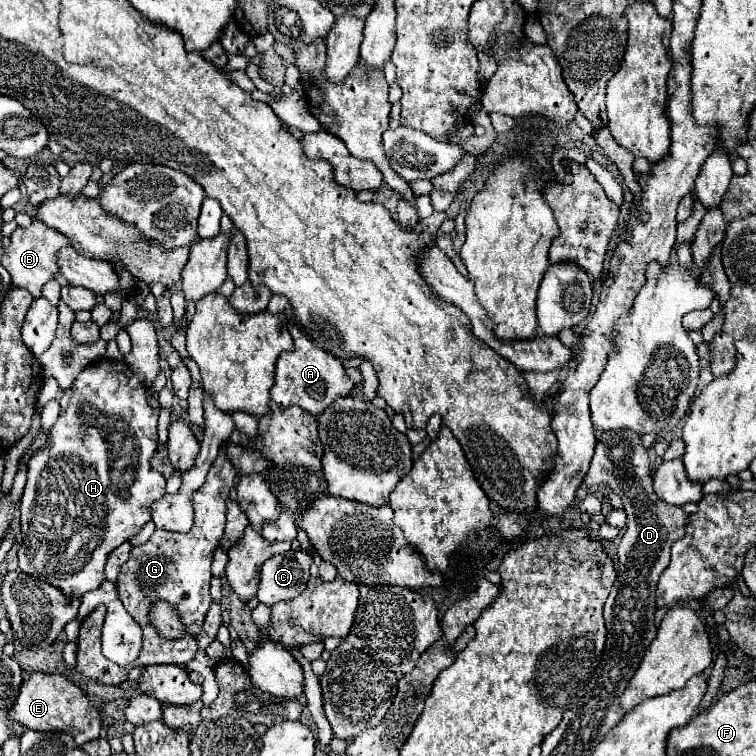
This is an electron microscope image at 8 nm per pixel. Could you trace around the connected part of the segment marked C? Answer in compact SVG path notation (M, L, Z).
M290 549L270 557L260 571L258 601L272 607L278 601L298 597L310 579L310 565L312 555L304 549Z

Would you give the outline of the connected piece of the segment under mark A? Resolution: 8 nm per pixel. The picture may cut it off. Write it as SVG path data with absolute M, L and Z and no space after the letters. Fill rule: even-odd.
M290 325L290 335L294 339L296 349L292 353L282 353L276 363L276 379L274 379L274 387L270 389L272 401L276 401L282 409L290 405L298 405L310 415L318 417L326 407L330 407L334 399L350 395L356 385L346 375L342 363L334 355L320 349L314 341L310 341L298 325Z

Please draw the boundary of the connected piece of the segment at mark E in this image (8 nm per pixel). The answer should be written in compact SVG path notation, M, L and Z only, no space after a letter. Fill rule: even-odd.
M32 673L22 681L16 703L10 709L10 719L34 731L64 731L70 733L78 747L98 739L102 723L98 709L88 701L80 687L58 673Z

